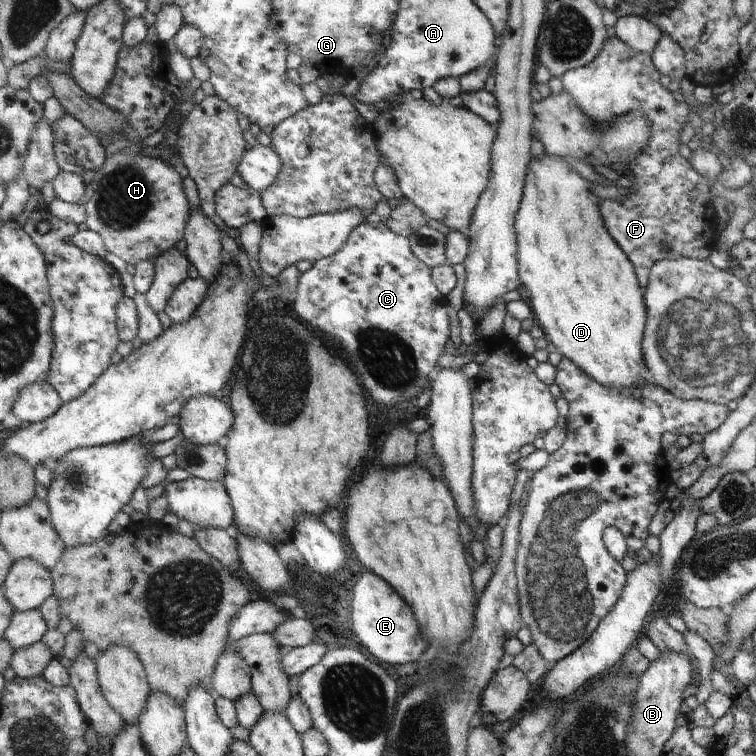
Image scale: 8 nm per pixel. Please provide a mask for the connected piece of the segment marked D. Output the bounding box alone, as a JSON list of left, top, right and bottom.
[514,153,654,389]

